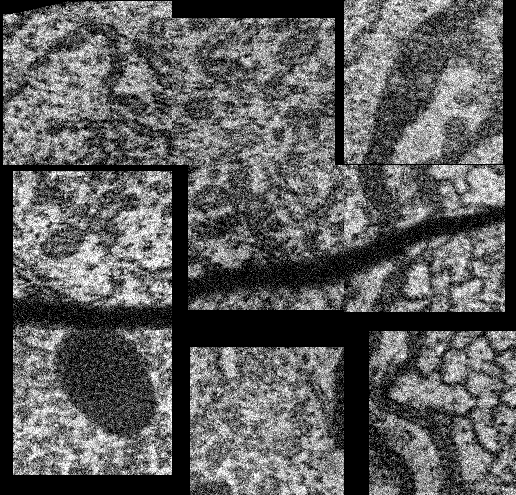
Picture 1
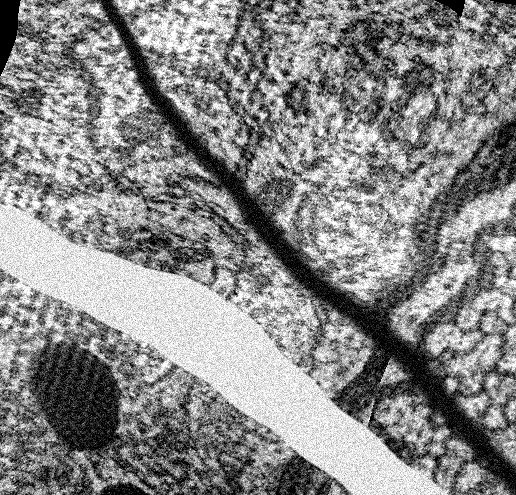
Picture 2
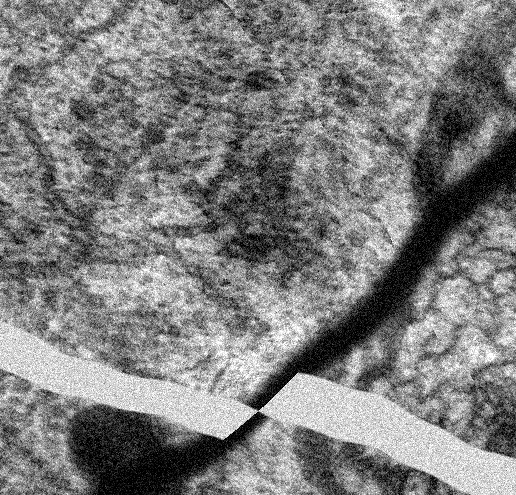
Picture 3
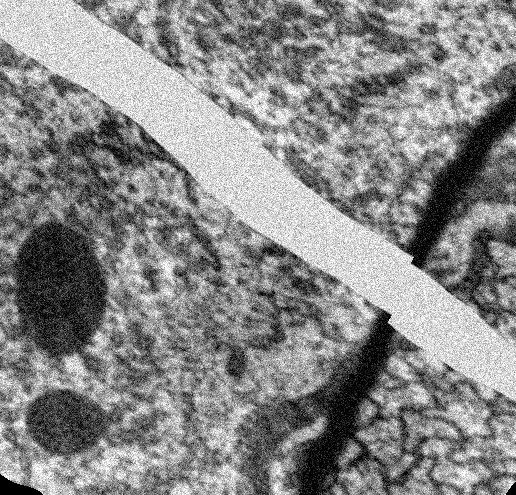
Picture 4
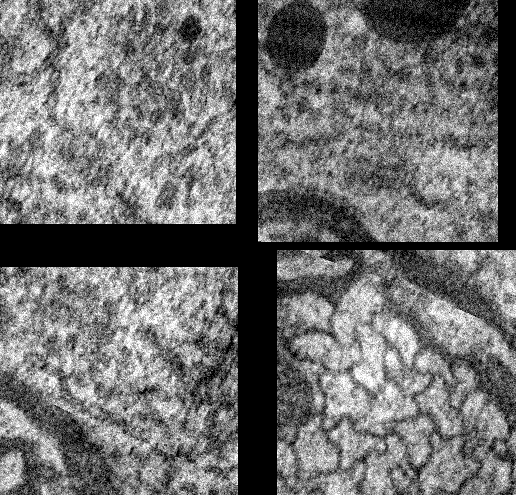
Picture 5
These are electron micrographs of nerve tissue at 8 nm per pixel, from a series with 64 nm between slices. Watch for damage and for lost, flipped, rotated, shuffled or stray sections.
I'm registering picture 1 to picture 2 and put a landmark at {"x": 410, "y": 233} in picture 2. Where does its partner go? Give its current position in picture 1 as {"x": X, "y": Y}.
{"x": 362, "y": 181}

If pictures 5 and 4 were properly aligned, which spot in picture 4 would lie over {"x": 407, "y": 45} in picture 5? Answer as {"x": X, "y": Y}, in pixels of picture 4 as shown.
{"x": 106, "y": 317}

